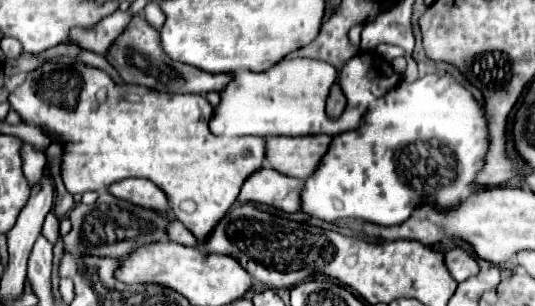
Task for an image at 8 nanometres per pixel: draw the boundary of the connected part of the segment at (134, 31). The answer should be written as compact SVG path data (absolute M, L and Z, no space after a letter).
M134 16L124 34L110 46L106 60L118 70L122 80L126 84L138 84L146 88L154 88L158 92L170 92L170 94L208 94L208 92L220 92L230 82L232 74L210 74L202 72L200 68L174 62L168 56L164 58L162 44L158 42L160 32L154 30L144 18Z

